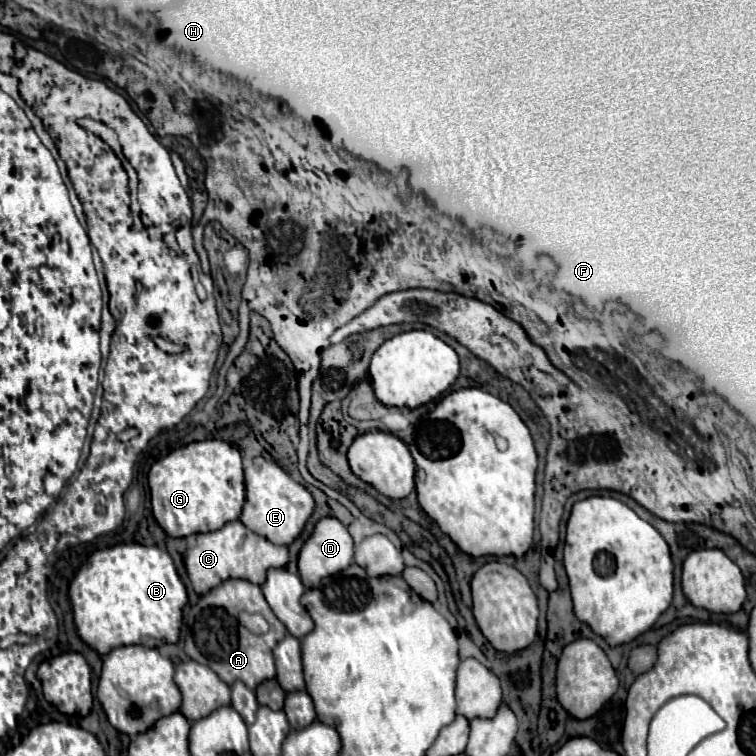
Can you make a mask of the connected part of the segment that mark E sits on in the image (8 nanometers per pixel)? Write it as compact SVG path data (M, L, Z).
M257 457L245 465L245 489L247 499L239 521L243 521L247 529L269 539L275 545L291 545L301 535L305 523L315 509L311 493L303 485L295 483L291 475L285 473L277 463L263 457Z

